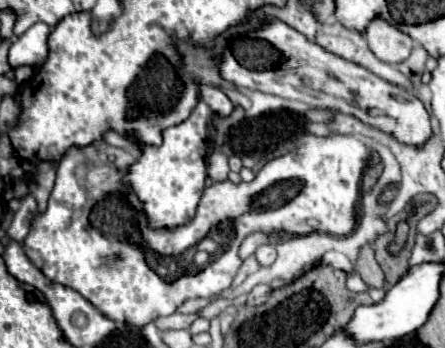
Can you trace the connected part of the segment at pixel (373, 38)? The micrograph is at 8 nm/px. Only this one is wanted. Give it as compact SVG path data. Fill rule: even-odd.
M375 17L367 31L365 31L369 49L385 63L401 63L409 57L411 49L413 49L413 39L399 31L397 27L391 27L391 23L387 23L385 19Z

